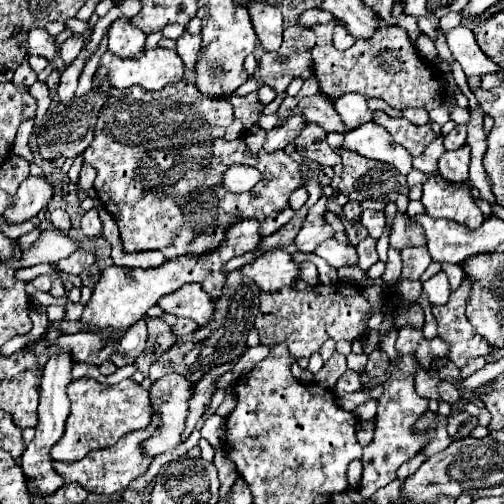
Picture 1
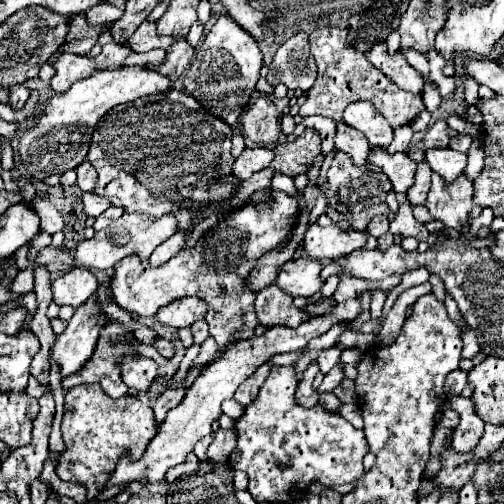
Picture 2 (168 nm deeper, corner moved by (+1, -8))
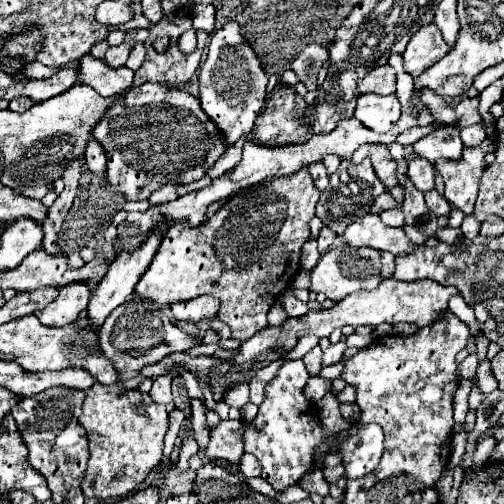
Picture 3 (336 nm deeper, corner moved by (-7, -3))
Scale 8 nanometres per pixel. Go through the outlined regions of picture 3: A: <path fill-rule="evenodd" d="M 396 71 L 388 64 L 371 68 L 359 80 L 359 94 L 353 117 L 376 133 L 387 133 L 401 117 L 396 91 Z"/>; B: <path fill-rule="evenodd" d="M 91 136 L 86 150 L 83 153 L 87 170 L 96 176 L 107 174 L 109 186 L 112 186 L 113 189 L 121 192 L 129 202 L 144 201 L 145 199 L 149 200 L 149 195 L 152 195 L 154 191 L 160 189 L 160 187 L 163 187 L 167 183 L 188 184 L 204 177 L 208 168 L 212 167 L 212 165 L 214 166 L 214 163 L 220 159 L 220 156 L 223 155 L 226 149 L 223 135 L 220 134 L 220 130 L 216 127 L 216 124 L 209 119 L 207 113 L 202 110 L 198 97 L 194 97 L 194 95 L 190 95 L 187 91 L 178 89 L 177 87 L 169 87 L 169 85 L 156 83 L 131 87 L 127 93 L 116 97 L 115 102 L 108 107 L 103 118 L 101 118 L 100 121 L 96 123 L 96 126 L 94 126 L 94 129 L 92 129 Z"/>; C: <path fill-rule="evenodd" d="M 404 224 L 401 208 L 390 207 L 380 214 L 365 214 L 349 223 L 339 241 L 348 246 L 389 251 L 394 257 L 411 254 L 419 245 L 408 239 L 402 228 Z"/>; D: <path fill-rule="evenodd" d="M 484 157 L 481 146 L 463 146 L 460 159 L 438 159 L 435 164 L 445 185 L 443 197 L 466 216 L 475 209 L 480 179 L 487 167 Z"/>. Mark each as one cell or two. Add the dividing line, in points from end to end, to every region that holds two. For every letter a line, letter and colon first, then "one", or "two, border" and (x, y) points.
A: two, border (394, 94), (364, 93), (359, 95)
B: two, border (91, 137), (105, 152), (107, 173)
C: two, border (379, 214), (386, 224), (401, 227)
D: one

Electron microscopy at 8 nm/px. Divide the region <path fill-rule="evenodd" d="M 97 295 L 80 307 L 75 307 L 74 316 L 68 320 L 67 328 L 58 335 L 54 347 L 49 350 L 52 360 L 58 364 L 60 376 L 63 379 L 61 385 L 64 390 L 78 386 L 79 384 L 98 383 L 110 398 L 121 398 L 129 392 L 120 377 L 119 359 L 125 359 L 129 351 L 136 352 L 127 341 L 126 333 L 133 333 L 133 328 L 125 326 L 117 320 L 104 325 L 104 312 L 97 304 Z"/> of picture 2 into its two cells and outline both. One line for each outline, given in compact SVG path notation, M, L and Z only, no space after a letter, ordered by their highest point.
M97 295L80 307L75 307L74 316L67 328L58 335L54 347L49 350L52 360L58 364L61 378L79 372L96 348L99 333L104 325L104 312L97 304Z
M112 319L110 324L103 325L92 357L89 357L88 363L84 364L79 372L76 372L73 376L63 378L61 382L63 389L67 390L79 384L98 383L103 388L104 393L110 396L110 398L121 398L121 396L125 396L129 392L129 386L126 386L122 381L120 367L117 365L117 362L119 362L119 359L125 359L129 351L136 352L131 345L129 346L126 333L133 333L133 328L125 326L117 322L117 320Z

